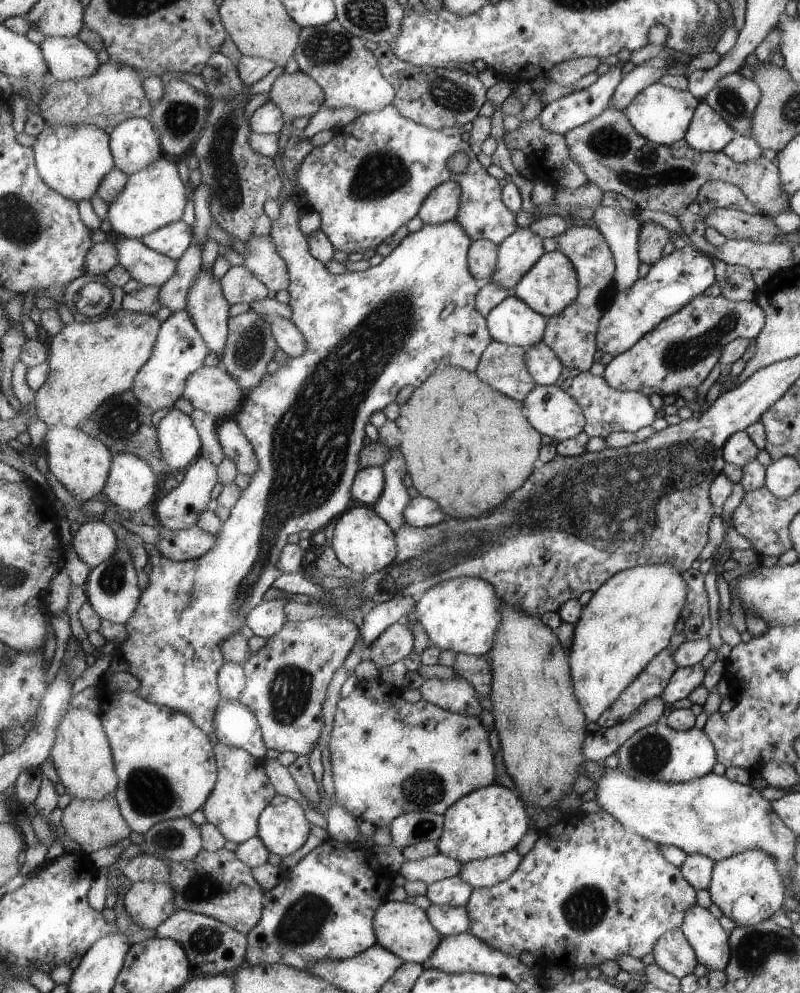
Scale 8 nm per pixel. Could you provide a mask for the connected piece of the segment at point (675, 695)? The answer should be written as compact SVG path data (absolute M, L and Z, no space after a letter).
M697 663L690 667L679 667L671 677L669 686L662 694L668 704L673 704L681 698L688 696L703 684L704 677L703 664Z

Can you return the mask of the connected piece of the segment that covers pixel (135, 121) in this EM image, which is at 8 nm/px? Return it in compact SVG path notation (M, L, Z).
M133 117L110 133L116 167L134 175L165 156L151 118Z

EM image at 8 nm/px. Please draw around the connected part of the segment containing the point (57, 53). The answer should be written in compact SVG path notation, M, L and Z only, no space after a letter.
M78 36L46 37L40 45L50 68L49 74L57 81L89 78L100 69L98 52Z

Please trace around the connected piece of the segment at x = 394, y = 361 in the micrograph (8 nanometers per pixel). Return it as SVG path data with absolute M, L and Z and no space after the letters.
M289 197L281 206L280 215L272 220L272 239L279 251L279 254L285 259L290 270L291 282L289 291L289 306L291 306L291 320L297 325L297 328L305 335L306 351L300 357L289 357L284 367L274 367L262 378L258 387L247 392L246 399L242 404L241 410L236 414L238 423L242 425L243 430L250 437L258 453L260 469L252 478L251 486L243 491L243 496L239 502L232 508L231 516L224 522L222 529L217 534L215 546L210 548L202 557L188 561L174 561L167 558L157 547L147 546L150 554L150 562L153 566L149 574L149 585L142 592L139 606L133 613L133 616L126 622L125 629L127 639L119 645L119 654L124 658L128 665L128 671L133 673L140 680L140 687L136 690L145 700L157 703L158 705L168 706L176 711L190 716L196 725L199 725L207 734L211 730L215 731L215 720L218 704L223 698L218 683L219 671L225 664L226 658L222 651L222 642L239 633L243 626L247 626L251 611L258 607L264 600L265 592L273 586L276 578L282 572L276 567L282 550L287 546L287 538L294 532L307 530L316 533L338 517L342 516L349 508L351 502L352 488L354 487L355 477L361 470L360 456L365 446L365 426L369 424L369 418L377 410L383 411L389 407L399 394L403 386L421 386L437 370L447 367L459 367L471 372L478 369L482 354L490 346L494 337L491 334L487 317L484 317L476 307L478 292L481 290L482 282L477 280L470 269L469 255L470 248L474 240L463 228L463 225L457 221L447 221L441 224L424 225L418 231L409 233L383 260L376 266L369 267L364 272L345 272L340 275L334 275L327 270L324 262L317 260L311 254L309 237L300 229L300 208L296 205L293 197Z

